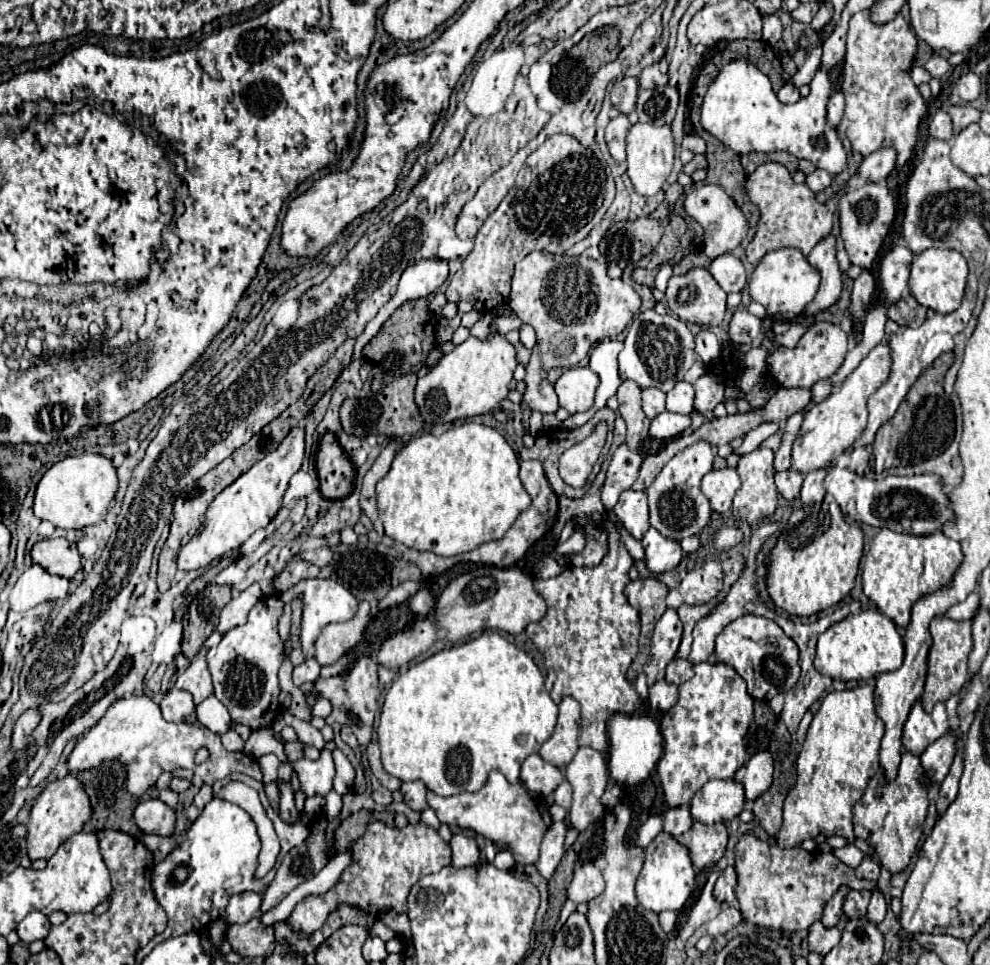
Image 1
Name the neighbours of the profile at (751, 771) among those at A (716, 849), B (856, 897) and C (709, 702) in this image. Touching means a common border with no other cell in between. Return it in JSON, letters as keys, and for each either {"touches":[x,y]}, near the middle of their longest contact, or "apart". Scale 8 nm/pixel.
{"A":"apart","B":"apart","C":{"touches":[742,765]}}

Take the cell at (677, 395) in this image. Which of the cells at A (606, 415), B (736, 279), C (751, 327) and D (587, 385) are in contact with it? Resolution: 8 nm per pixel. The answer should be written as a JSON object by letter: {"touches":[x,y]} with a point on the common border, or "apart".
{"A":"apart","B":"apart","C":"apart","D":"apart"}

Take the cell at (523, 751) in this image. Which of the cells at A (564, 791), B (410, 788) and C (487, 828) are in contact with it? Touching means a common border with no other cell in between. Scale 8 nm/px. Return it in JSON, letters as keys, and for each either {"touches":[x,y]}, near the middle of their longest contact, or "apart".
{"A":"apart","B":{"touches":[418,780]},"C":{"touches":[477,790]}}

